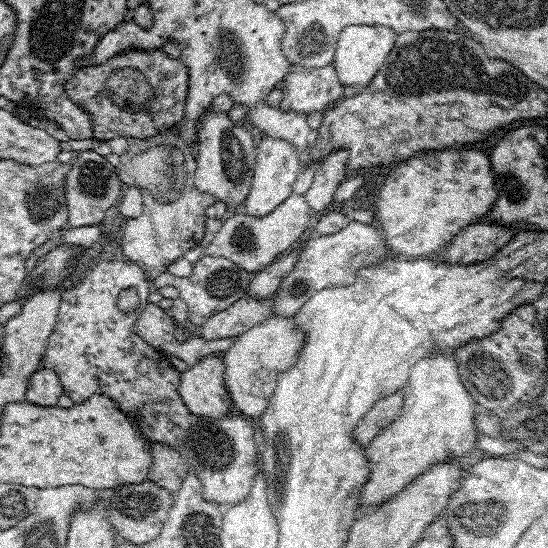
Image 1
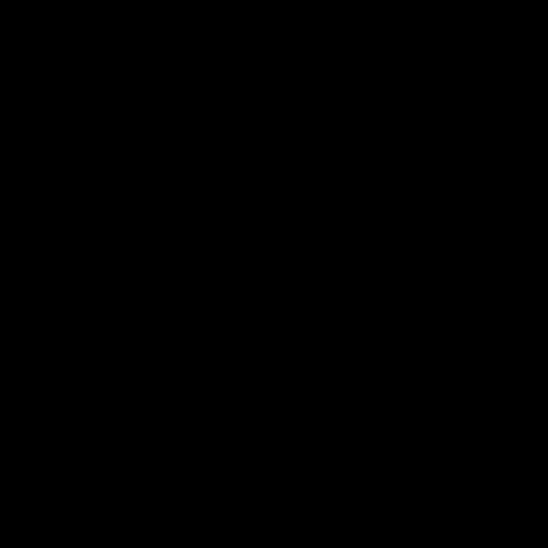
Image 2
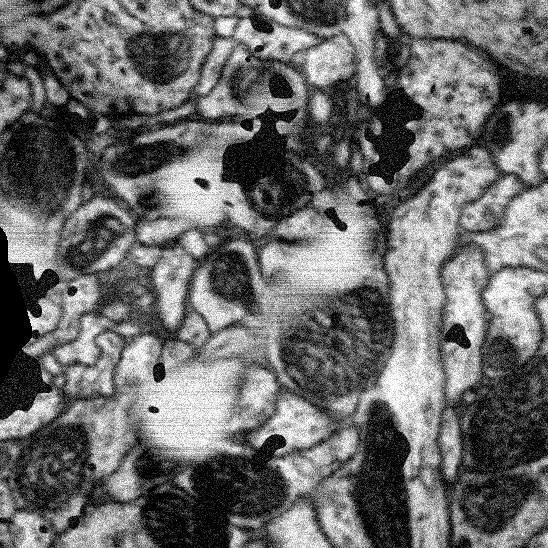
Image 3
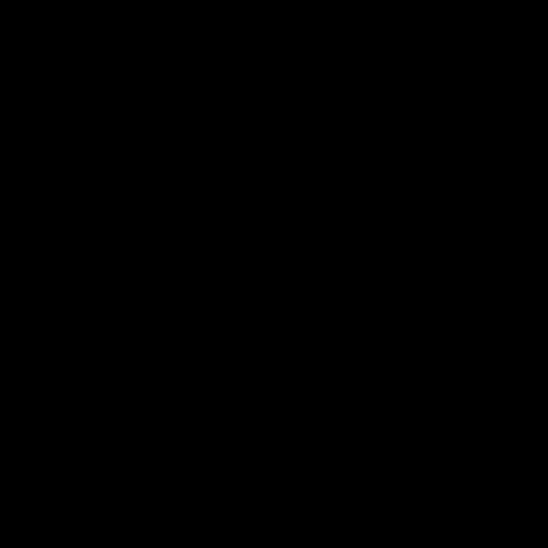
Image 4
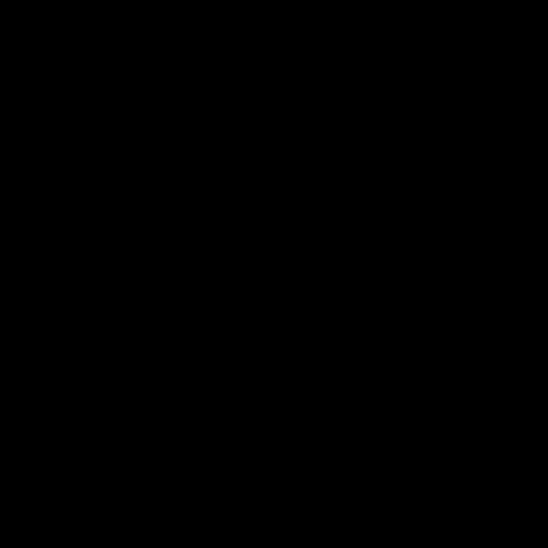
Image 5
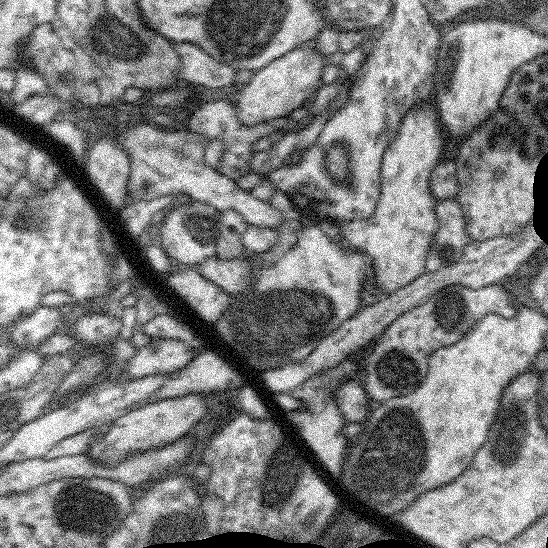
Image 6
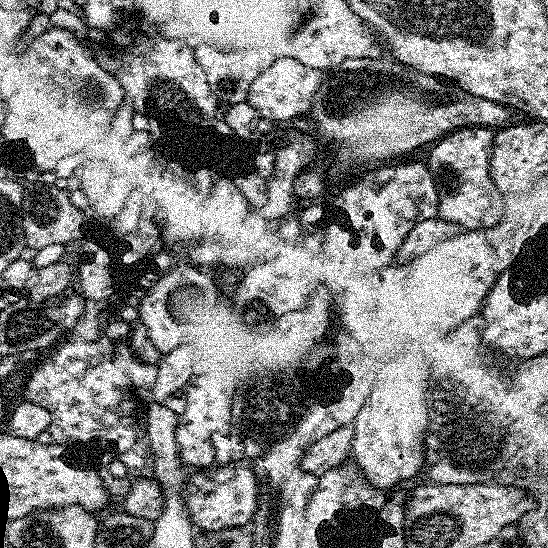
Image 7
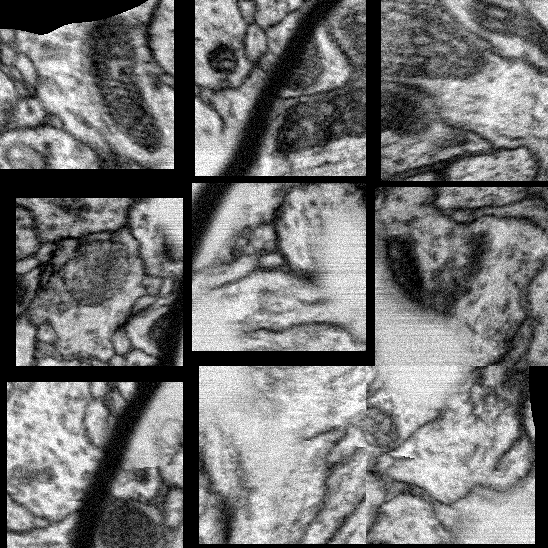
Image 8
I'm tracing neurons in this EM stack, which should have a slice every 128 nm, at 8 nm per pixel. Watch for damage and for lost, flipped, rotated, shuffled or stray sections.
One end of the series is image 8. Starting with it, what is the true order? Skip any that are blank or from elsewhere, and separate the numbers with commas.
8, 1, 7, 3, 6

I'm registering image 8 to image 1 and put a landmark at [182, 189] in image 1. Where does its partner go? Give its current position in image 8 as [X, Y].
[115, 284]

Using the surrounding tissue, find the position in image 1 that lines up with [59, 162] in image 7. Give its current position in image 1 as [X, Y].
[116, 142]

